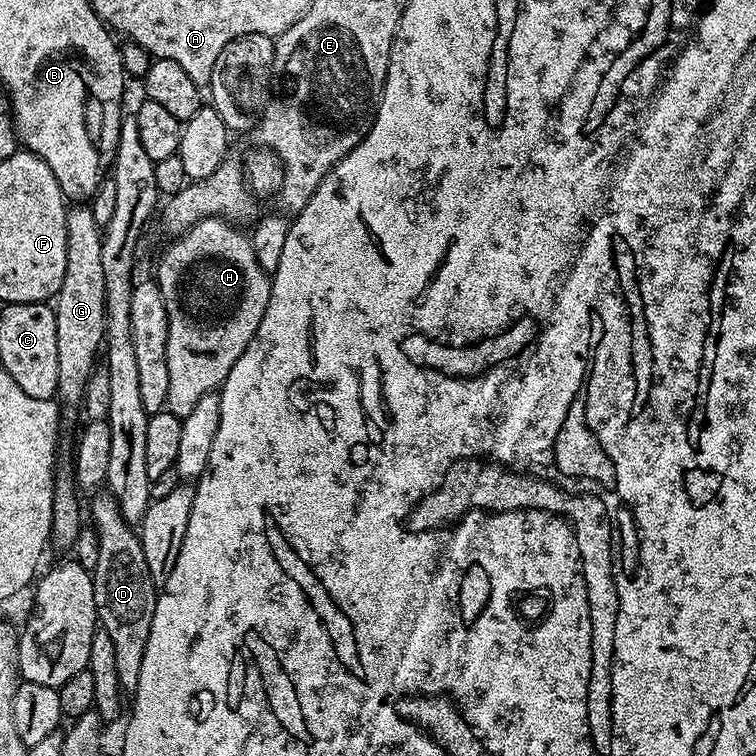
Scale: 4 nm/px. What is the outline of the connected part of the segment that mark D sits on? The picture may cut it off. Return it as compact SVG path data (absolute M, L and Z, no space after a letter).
M96 494L91 500L90 524L98 534L98 566L92 572L96 618L102 631L110 634L110 642L114 645L120 691L132 694L142 674L142 654L146 654L146 638L150 638L158 588L152 583L150 570L146 570L137 529L122 518L115 498L111 494Z

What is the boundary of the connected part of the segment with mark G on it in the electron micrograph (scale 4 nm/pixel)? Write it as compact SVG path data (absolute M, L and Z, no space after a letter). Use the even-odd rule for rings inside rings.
M76 204L68 208L67 214L67 244L66 272L63 282L54 300L56 310L55 325L58 341L58 386L56 396L65 409L79 409L84 402L84 391L88 380L97 369L96 355L101 355L102 343L105 341L105 282L102 257L102 228L94 220L91 207Z

